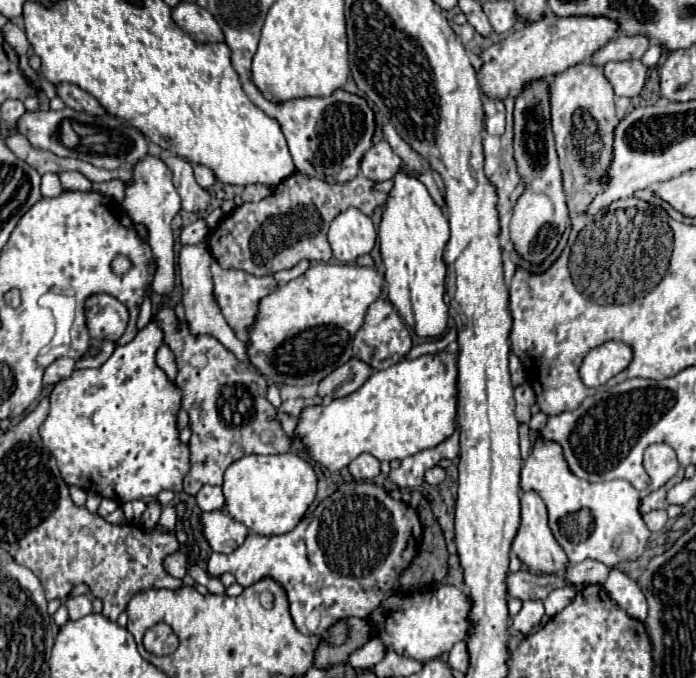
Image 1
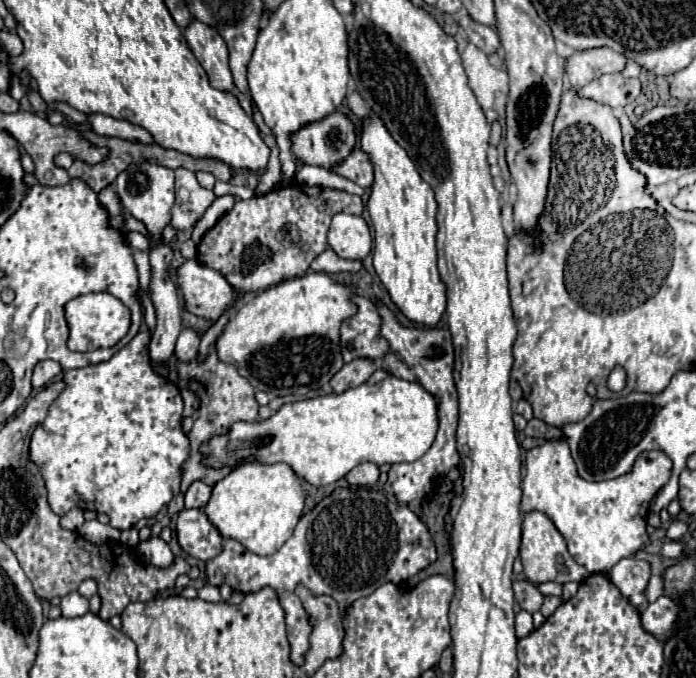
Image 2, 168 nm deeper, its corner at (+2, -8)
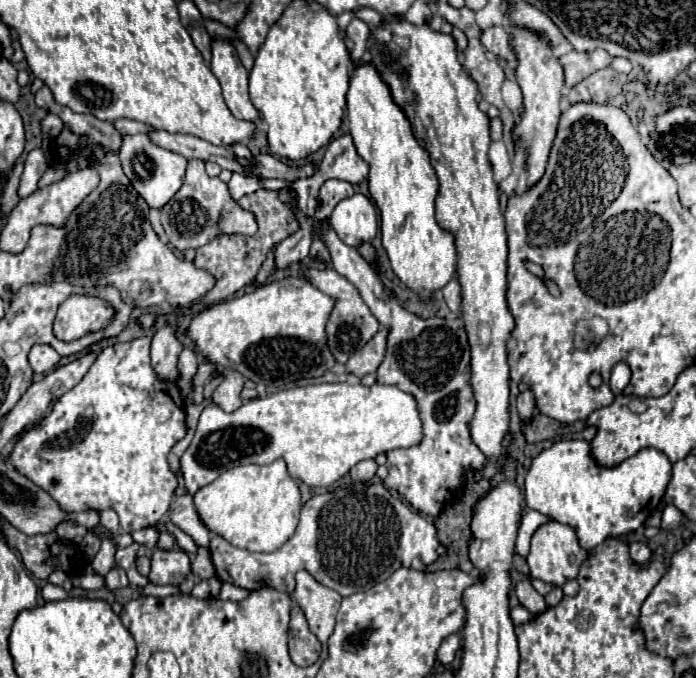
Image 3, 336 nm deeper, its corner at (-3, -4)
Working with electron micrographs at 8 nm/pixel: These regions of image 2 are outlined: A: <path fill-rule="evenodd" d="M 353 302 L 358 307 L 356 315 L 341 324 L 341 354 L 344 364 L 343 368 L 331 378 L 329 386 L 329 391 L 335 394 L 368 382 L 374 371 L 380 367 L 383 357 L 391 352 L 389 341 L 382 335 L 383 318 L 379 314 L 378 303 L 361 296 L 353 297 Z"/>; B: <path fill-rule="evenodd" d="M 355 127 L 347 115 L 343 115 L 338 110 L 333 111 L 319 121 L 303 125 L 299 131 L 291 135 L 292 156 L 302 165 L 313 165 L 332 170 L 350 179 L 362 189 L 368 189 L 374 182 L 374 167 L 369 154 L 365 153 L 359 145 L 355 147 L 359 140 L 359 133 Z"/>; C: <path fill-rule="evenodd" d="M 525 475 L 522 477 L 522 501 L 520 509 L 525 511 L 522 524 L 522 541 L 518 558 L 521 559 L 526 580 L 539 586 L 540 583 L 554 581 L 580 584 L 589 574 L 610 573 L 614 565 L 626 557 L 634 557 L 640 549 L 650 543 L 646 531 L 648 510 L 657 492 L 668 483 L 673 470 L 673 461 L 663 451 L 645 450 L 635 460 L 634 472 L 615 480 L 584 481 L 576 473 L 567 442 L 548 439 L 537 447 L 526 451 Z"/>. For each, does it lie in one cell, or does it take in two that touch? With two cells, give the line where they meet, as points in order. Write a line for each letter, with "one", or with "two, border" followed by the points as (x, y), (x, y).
A: two, border (379, 363), (370, 359), (355, 358), (344, 364)
B: two, border (355, 147), (344, 160), (331, 169)
C: two, border (525, 511), (530, 509), (540, 510), (552, 522), (563, 538), (570, 556), (589, 573)

